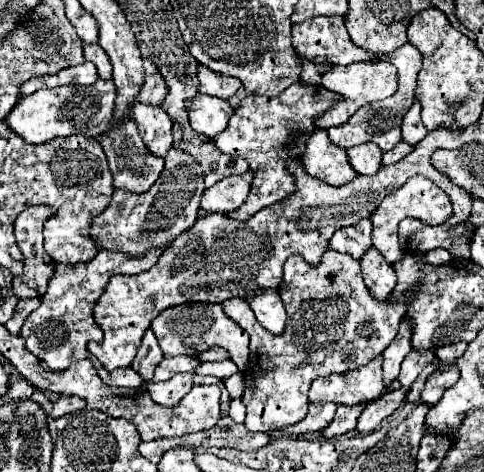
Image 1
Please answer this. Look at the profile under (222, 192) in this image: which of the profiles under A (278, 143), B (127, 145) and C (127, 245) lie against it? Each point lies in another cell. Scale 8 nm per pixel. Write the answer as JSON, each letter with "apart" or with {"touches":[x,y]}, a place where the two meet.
{"A":{"touches":[247,195]},"B":"apart","C":{"touches":[201,198]}}

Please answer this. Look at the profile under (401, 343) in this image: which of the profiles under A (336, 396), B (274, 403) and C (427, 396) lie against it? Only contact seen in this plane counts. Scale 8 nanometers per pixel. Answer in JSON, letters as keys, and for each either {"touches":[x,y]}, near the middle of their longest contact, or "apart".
{"A":{"touches":[382,372]},"B":{"touches":[393,339]},"C":"apart"}

